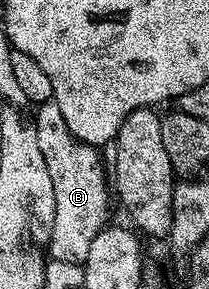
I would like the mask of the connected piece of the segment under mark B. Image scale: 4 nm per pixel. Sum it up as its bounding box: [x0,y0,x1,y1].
[32,100,112,267]

